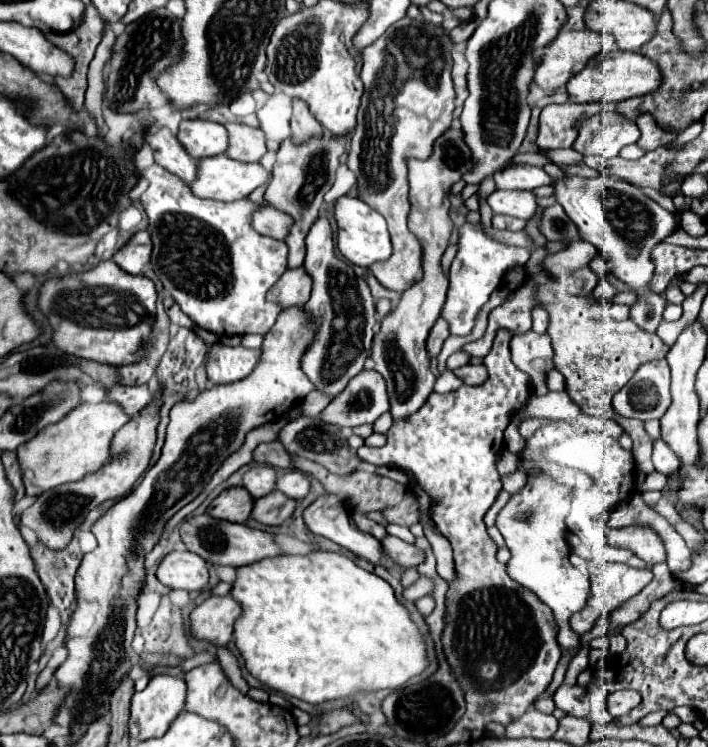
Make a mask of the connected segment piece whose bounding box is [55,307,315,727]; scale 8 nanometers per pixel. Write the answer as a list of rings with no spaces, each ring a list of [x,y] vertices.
[[[303,307],[285,309],[277,317],[271,331],[265,335],[261,345],[261,361],[257,363],[253,373],[237,383],[213,385],[211,389],[199,391],[199,395],[193,401],[181,401],[181,405],[175,405],[171,409],[171,421],[167,425],[167,437],[165,437],[165,445],[161,449],[159,461],[147,471],[141,483],[133,487],[133,491],[129,491],[103,517],[99,517],[93,523],[91,533],[97,539],[97,547],[83,557],[75,577],[75,589],[79,599],[71,613],[71,621],[67,629],[69,657],[55,671],[55,683],[61,687],[69,687],[69,693],[55,715],[57,725],[69,727],[73,721],[81,721],[87,727],[97,717],[109,713],[109,697],[113,689],[129,671],[133,671],[139,665],[139,655],[133,651],[131,641],[135,633],[135,613],[137,613],[135,595],[143,587],[143,579],[145,579],[145,569],[143,569],[145,555],[157,545],[165,523],[181,507],[191,503],[201,493],[203,485],[211,481],[213,473],[223,465],[223,461],[243,445],[245,435],[251,429],[263,423],[269,423],[275,417],[283,416],[289,412],[290,407],[297,405],[309,391],[315,389],[309,377],[305,377],[305,373],[301,371],[301,357],[303,357],[303,351],[309,347],[309,341],[313,339],[313,335],[315,335],[315,325],[311,325],[311,321],[305,317]]]

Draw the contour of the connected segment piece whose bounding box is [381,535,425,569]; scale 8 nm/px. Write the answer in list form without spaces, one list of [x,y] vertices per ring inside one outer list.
[[[387,535],[381,541],[385,553],[389,553],[389,557],[393,557],[393,561],[397,561],[397,565],[401,565],[401,569],[409,569],[409,567],[417,567],[419,563],[423,563],[425,553],[419,551],[415,545],[409,545],[397,537]]]

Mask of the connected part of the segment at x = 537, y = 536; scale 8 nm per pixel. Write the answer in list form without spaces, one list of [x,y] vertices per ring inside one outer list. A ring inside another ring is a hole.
[[[531,473],[527,475],[525,487],[513,493],[497,515],[497,529],[505,537],[505,543],[513,555],[507,563],[507,573],[513,577],[513,581],[525,589],[531,589],[545,605],[553,609],[559,625],[557,639],[563,649],[575,649],[579,645],[579,635],[573,633],[569,617],[583,609],[589,597],[589,581],[577,581],[579,571],[569,563],[571,547],[565,535],[565,515],[569,515],[569,509],[571,489],[567,485],[557,483],[545,473]]]

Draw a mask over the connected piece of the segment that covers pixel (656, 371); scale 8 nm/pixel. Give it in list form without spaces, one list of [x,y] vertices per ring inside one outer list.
[[[665,359],[641,365],[633,379],[613,397],[613,407],[621,417],[641,421],[661,419],[671,405],[671,371]]]

